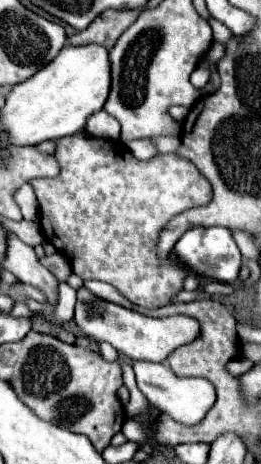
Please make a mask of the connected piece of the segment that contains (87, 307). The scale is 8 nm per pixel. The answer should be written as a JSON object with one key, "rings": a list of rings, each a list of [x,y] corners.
{"rings":[[[81,287],[77,291],[75,323],[87,337],[111,343],[117,351],[125,353],[133,361],[153,361],[153,363],[163,363],[169,357],[169,353],[173,353],[181,345],[195,341],[197,335],[201,333],[197,319],[191,319],[185,315],[153,319],[153,317],[141,315],[133,309],[125,309],[121,305],[99,299],[85,287]]]}

